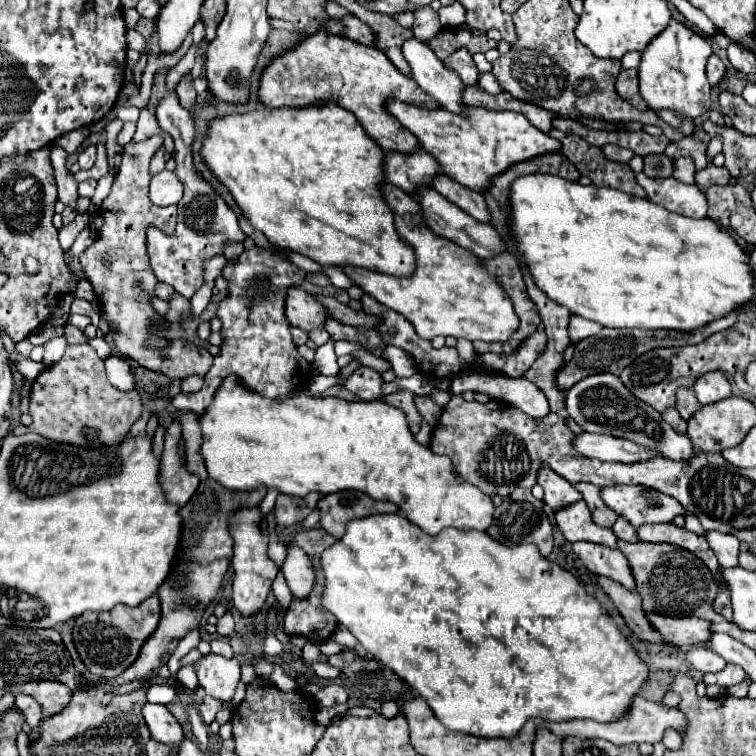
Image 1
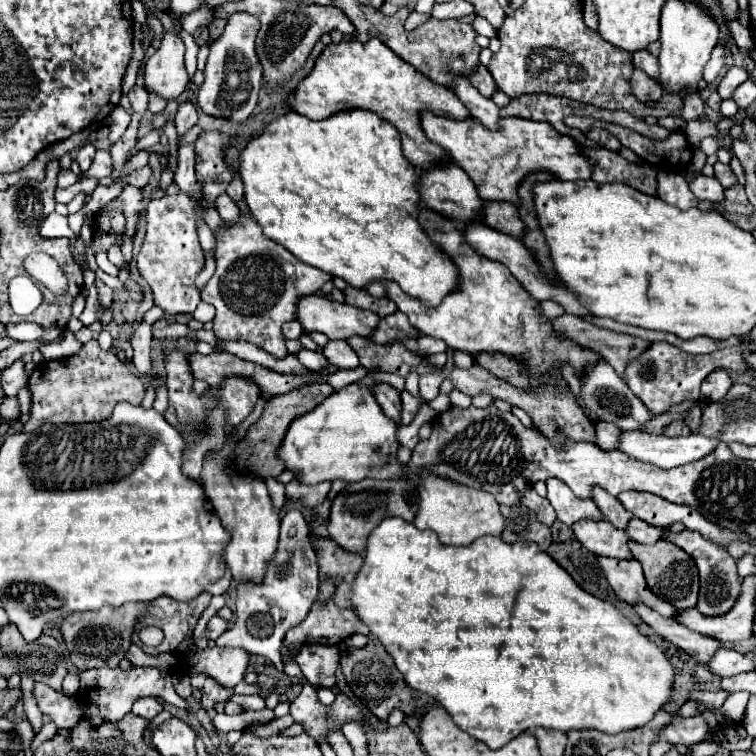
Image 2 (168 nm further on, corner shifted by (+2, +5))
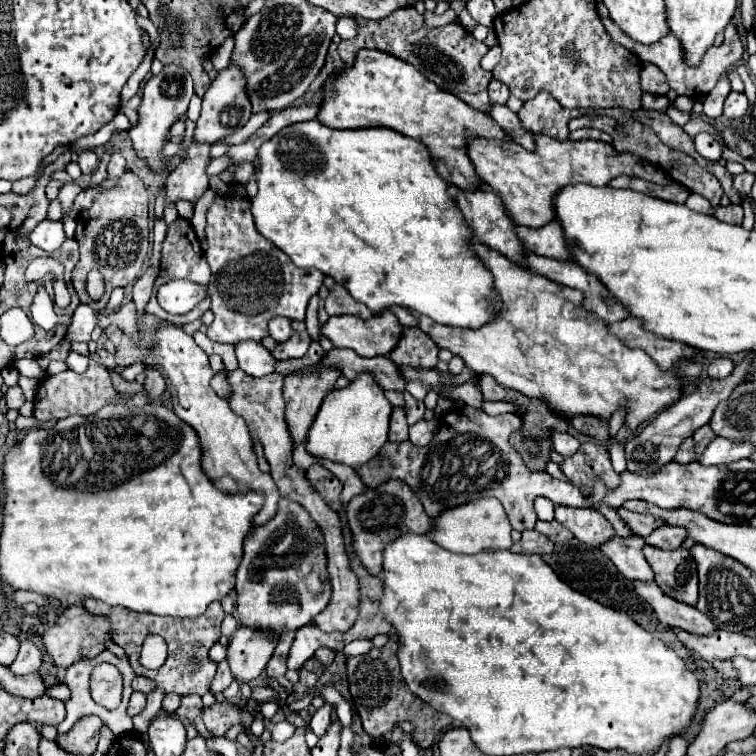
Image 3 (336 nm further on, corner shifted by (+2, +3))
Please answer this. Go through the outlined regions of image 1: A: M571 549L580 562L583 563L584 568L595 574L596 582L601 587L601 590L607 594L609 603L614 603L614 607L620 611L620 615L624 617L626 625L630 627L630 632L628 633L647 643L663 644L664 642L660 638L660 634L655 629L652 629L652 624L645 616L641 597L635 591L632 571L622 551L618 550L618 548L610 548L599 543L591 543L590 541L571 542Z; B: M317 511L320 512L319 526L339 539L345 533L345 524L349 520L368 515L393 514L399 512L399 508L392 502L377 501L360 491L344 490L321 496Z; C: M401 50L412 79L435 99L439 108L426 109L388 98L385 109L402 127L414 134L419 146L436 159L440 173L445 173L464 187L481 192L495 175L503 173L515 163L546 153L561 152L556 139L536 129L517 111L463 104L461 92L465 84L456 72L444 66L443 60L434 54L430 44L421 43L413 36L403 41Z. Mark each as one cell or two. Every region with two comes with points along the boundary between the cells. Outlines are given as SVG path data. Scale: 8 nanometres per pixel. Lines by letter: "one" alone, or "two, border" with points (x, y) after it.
A: two, border (595, 574), (613, 578), (623, 586), (634, 590)
B: one
C: two, border (463, 104), (459, 111), (449, 110), (442, 106), (439, 107)

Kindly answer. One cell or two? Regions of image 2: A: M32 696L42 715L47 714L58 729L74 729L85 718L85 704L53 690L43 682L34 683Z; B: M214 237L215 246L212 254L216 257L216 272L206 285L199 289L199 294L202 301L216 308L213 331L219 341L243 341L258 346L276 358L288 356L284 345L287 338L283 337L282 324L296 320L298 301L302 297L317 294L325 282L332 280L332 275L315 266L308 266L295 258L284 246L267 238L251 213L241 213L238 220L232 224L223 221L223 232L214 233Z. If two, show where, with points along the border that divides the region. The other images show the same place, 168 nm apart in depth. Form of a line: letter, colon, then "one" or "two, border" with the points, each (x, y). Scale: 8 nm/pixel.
A: one
B: one

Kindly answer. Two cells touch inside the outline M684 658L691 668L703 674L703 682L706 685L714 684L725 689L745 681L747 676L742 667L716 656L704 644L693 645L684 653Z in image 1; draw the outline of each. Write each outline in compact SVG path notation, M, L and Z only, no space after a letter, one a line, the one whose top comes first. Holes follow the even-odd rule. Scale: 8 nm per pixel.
M704 644L693 645L684 653L685 662L701 674L716 673L725 667L726 661L705 647Z
M726 662L725 667L721 668L721 671L703 674L703 682L706 685L714 684L725 689L745 681L746 676L746 671L742 667Z

